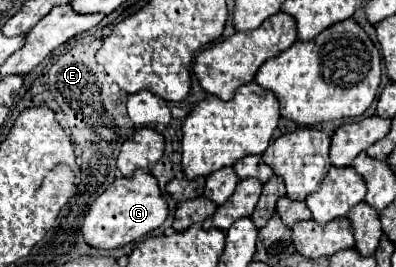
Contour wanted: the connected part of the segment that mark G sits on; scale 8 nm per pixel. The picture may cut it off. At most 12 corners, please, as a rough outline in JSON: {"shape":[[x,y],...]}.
{"shape":[[148,172],[118,176],[86,212],[88,246],[112,250],[164,224]]}

